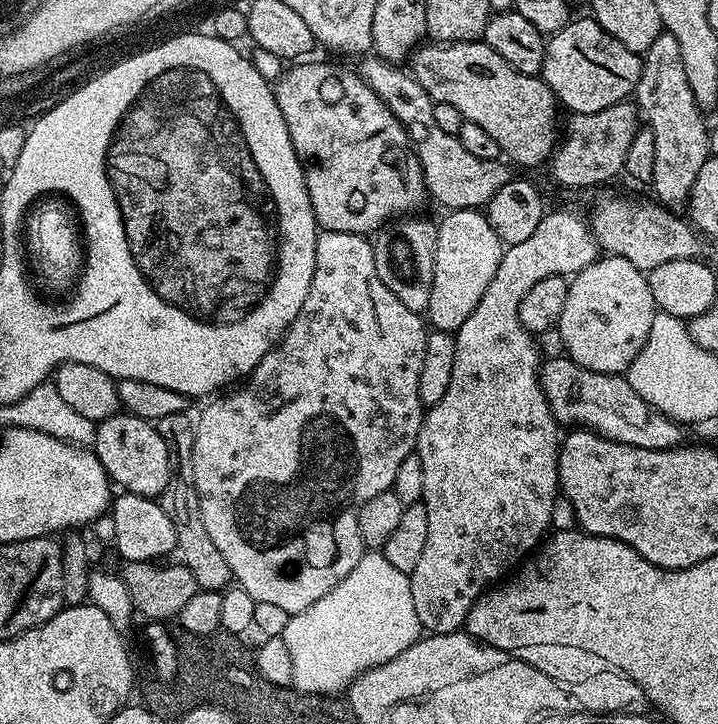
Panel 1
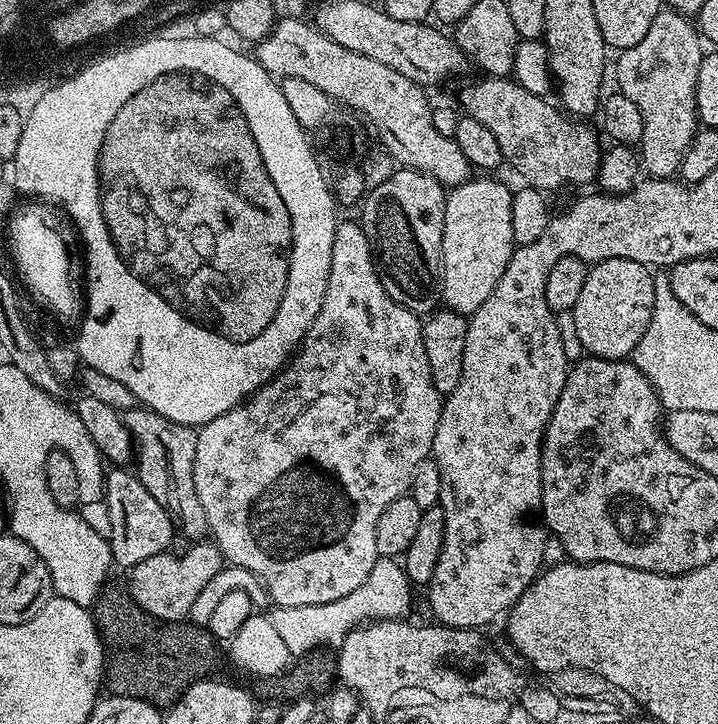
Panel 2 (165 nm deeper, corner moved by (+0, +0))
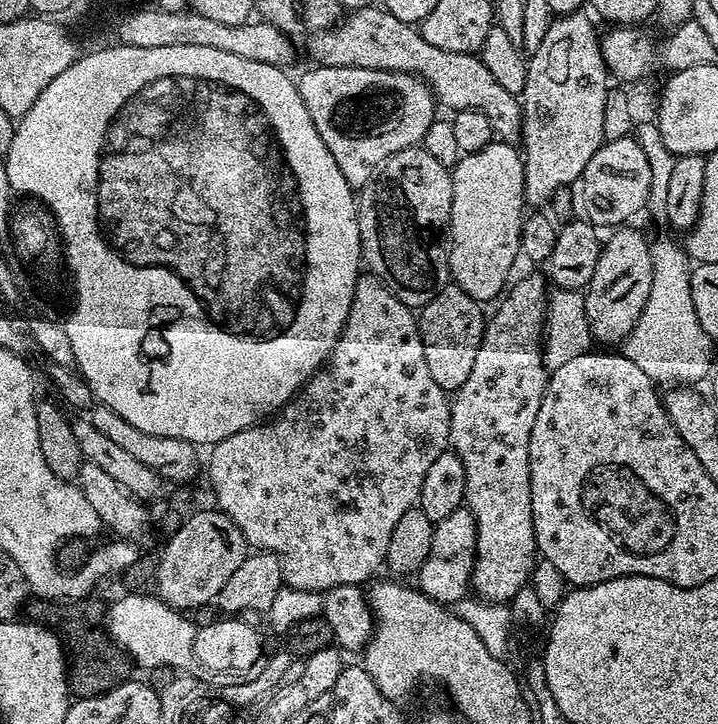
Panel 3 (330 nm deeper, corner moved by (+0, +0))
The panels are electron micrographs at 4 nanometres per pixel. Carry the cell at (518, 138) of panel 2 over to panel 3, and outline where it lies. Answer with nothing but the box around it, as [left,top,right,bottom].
[308,6,522,142]

